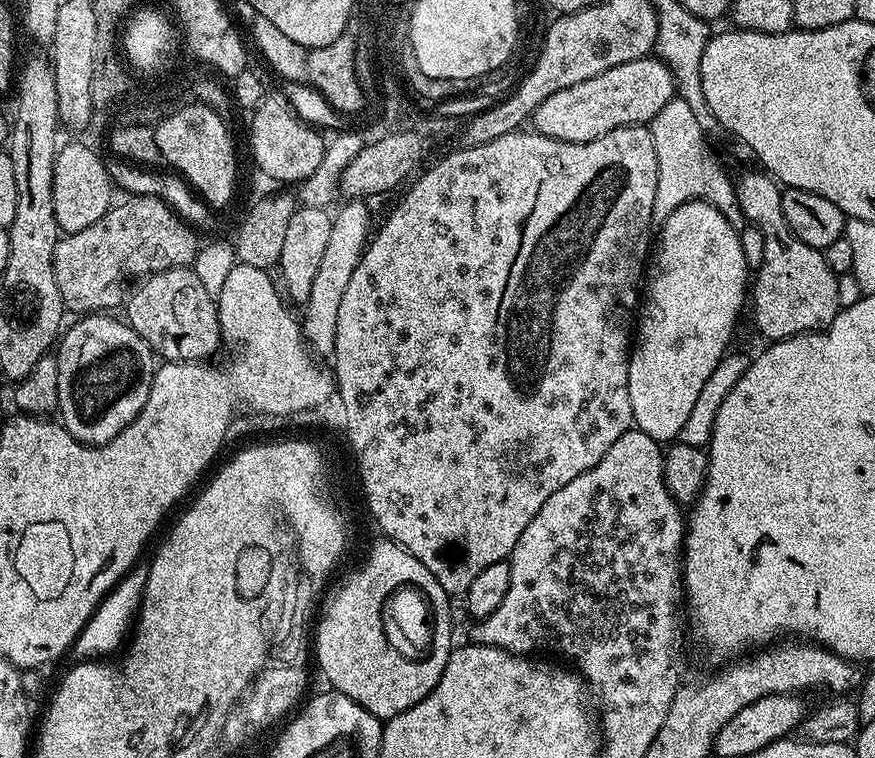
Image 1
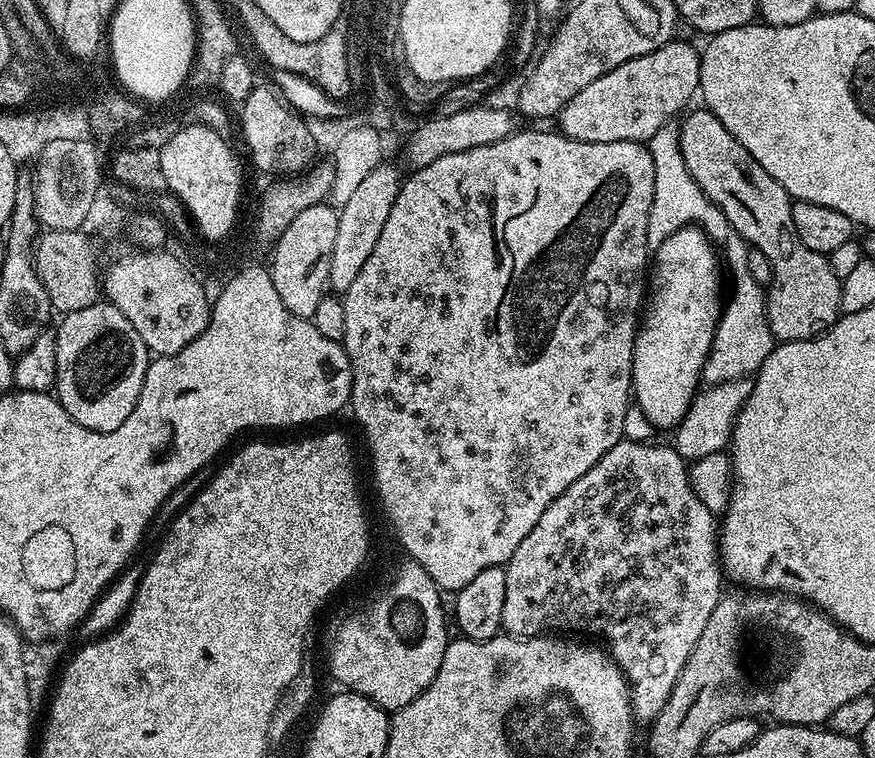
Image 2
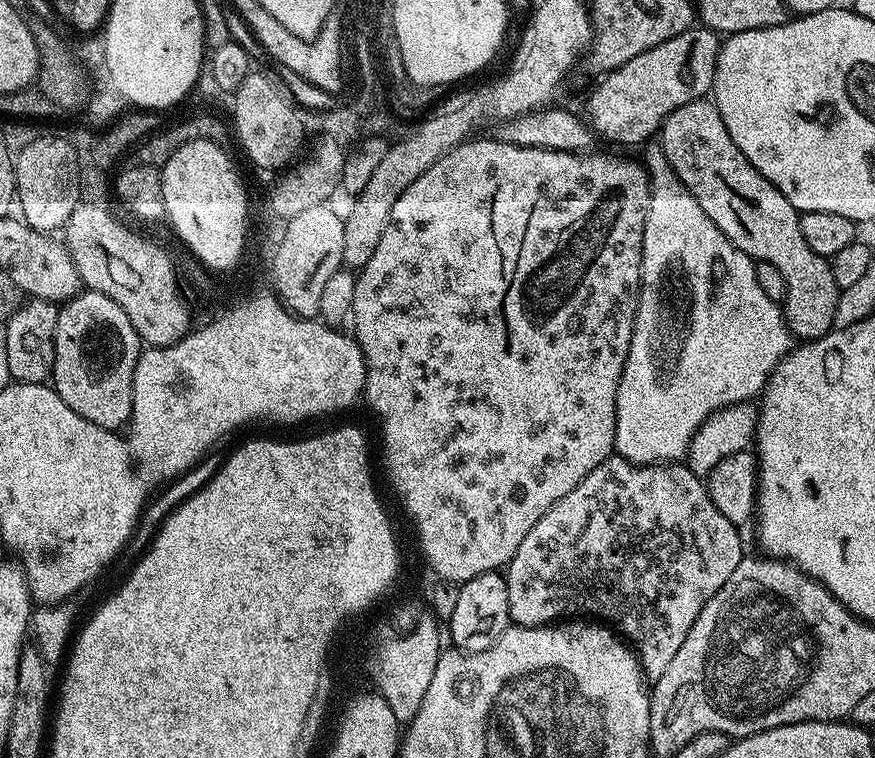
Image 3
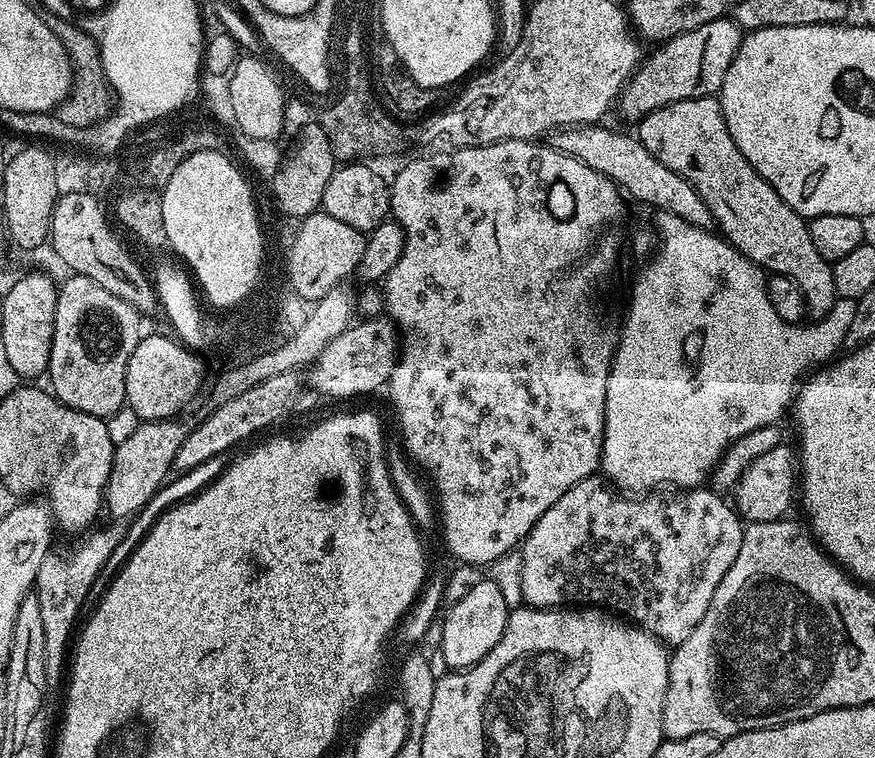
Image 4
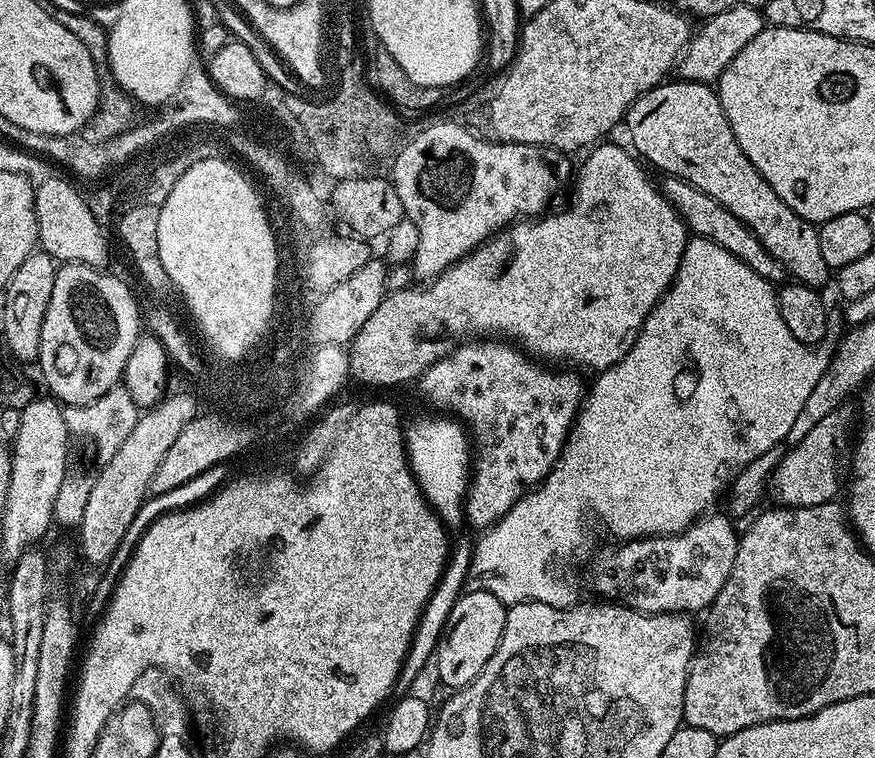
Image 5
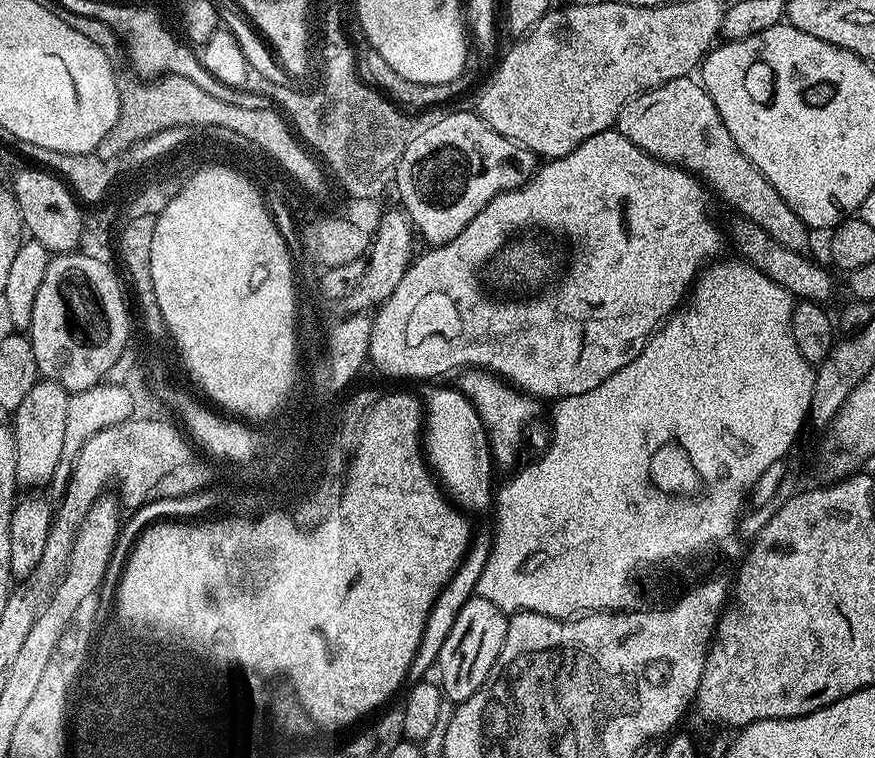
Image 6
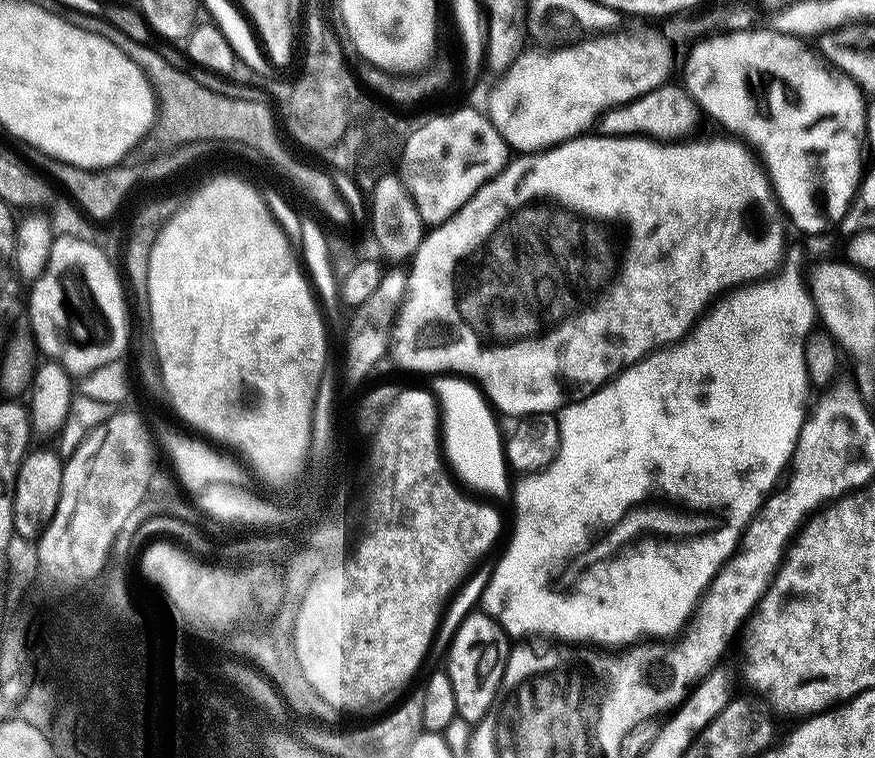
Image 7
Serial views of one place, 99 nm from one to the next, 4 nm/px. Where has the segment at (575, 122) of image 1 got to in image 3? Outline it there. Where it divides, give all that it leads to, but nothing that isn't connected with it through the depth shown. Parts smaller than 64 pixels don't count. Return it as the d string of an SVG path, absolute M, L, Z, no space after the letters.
M703 26L687 28L682 34L638 54L638 58L630 58L630 62L621 68L607 73L599 81L600 84L588 96L587 123L597 137L605 136L616 144L640 144L651 141L659 133L664 120L678 106L686 106L690 102L707 97L712 91L716 63L722 40L717 33Z

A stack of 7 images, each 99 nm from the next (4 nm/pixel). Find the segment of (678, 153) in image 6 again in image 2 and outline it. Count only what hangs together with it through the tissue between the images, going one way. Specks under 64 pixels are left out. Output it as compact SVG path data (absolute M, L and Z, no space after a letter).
M703 106L697 108L697 112L689 111L678 124L682 162L686 162L686 170L690 170L690 178L694 178L694 182L698 182L700 189L713 200L718 210L726 214L730 227L749 246L757 248L769 259L772 280L766 288L766 315L773 337L783 342L785 340L811 340L814 336L821 336L842 315L841 281L834 274L834 270L830 270L827 255L810 250L810 246L806 246L806 242L798 238L798 230L794 230L792 217L794 201L787 190L778 186L778 182L774 182L774 178L770 178L770 174L766 174L766 170L762 170L758 162L754 162L754 158L740 145L738 138L734 138L734 134L730 134L730 130L726 130L726 126L718 122L714 113Z

